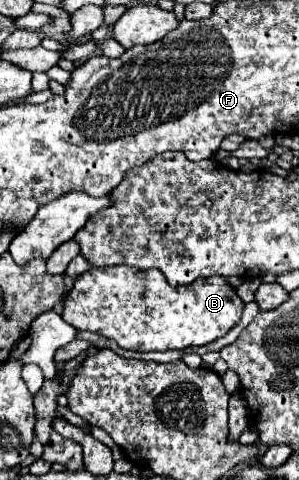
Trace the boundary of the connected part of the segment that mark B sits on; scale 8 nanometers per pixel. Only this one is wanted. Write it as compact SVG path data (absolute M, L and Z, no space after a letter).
M109 266L89 268L75 278L73 288L63 300L61 318L77 326L77 330L103 334L121 348L151 352L205 346L225 336L241 320L241 314L241 298L221 276L197 278L191 284L171 286L157 268L135 270L131 266Z

